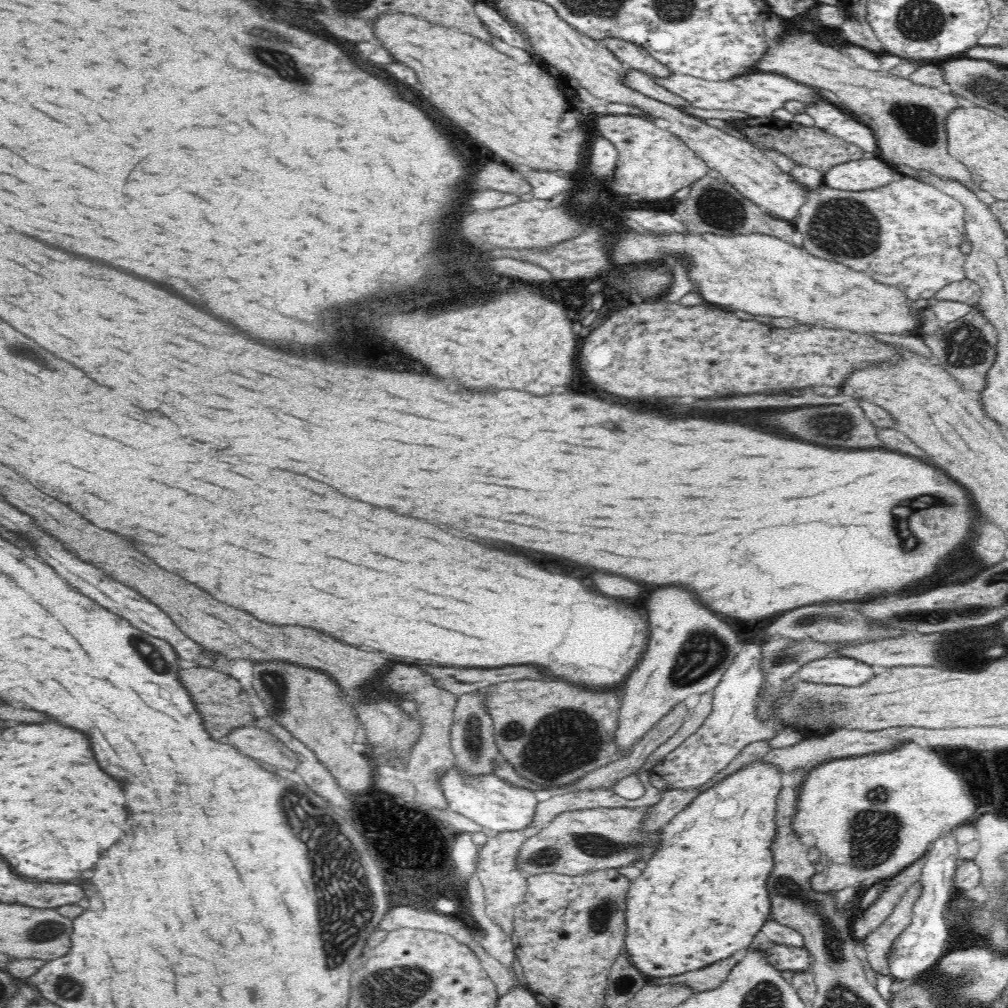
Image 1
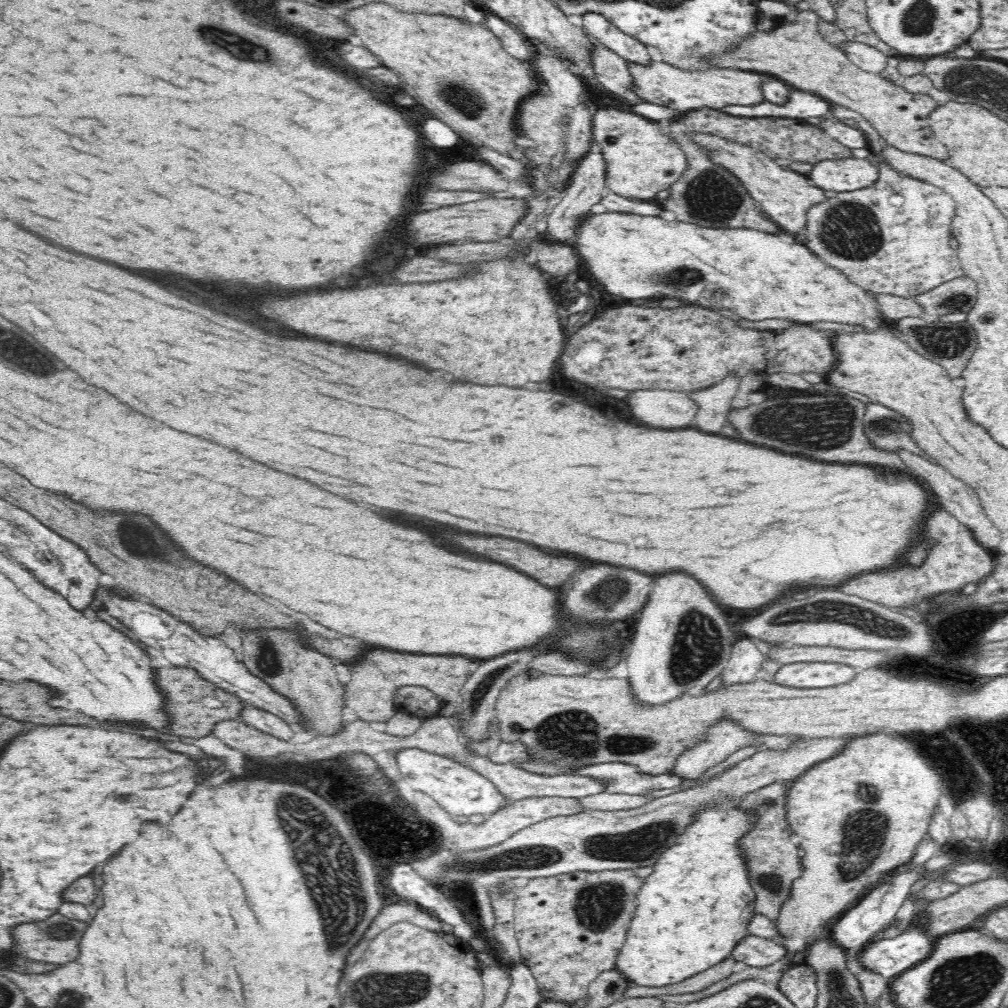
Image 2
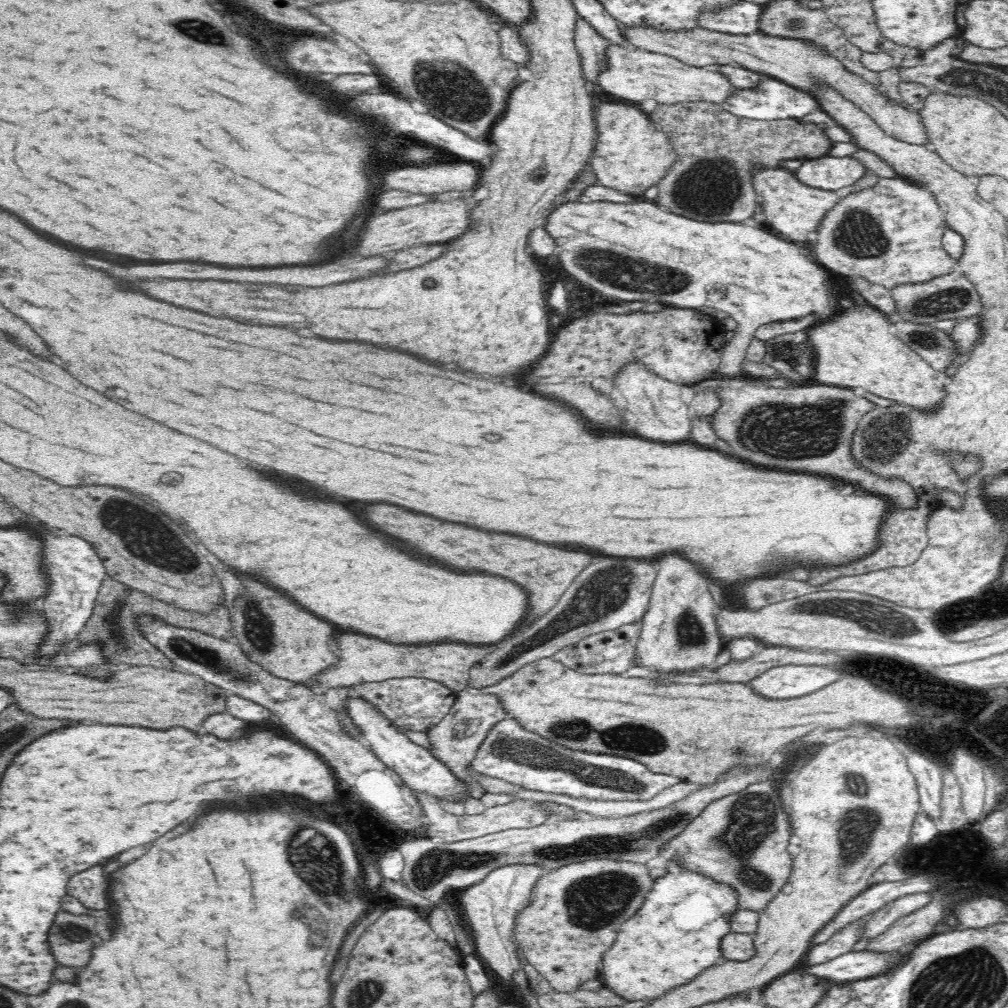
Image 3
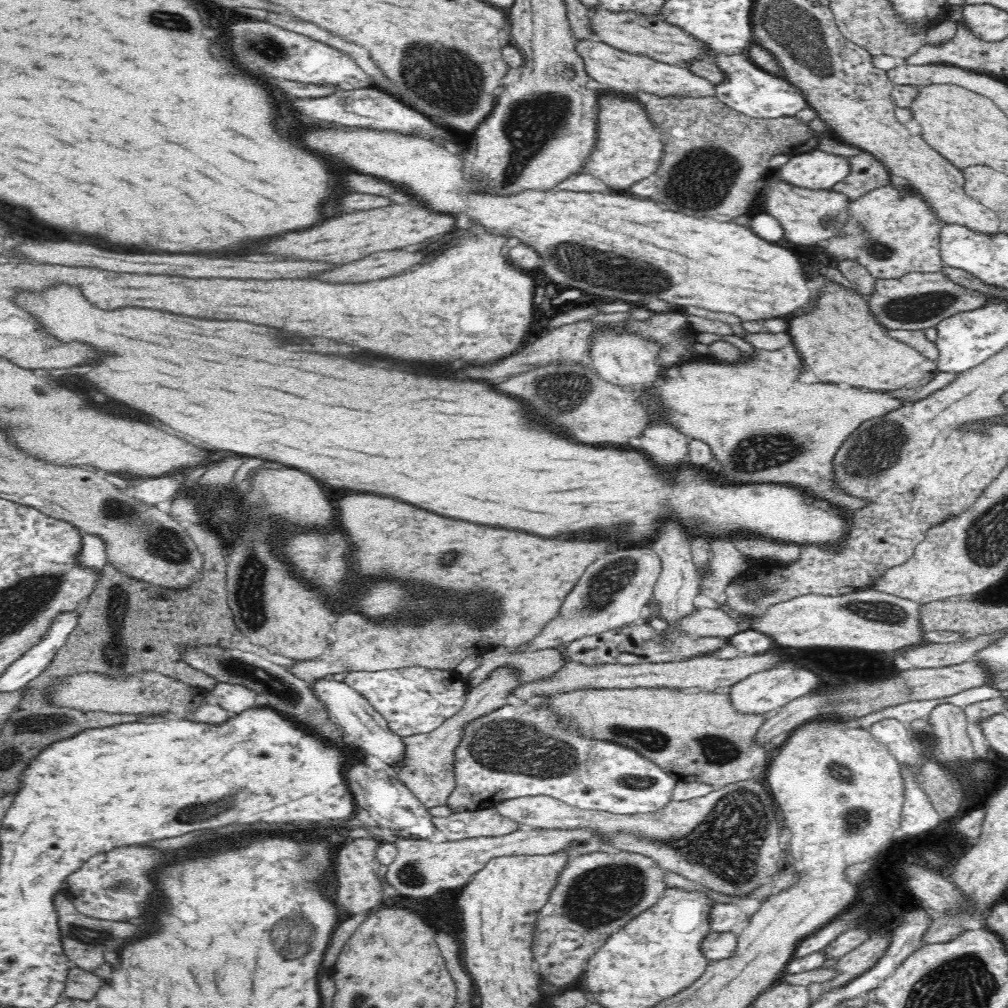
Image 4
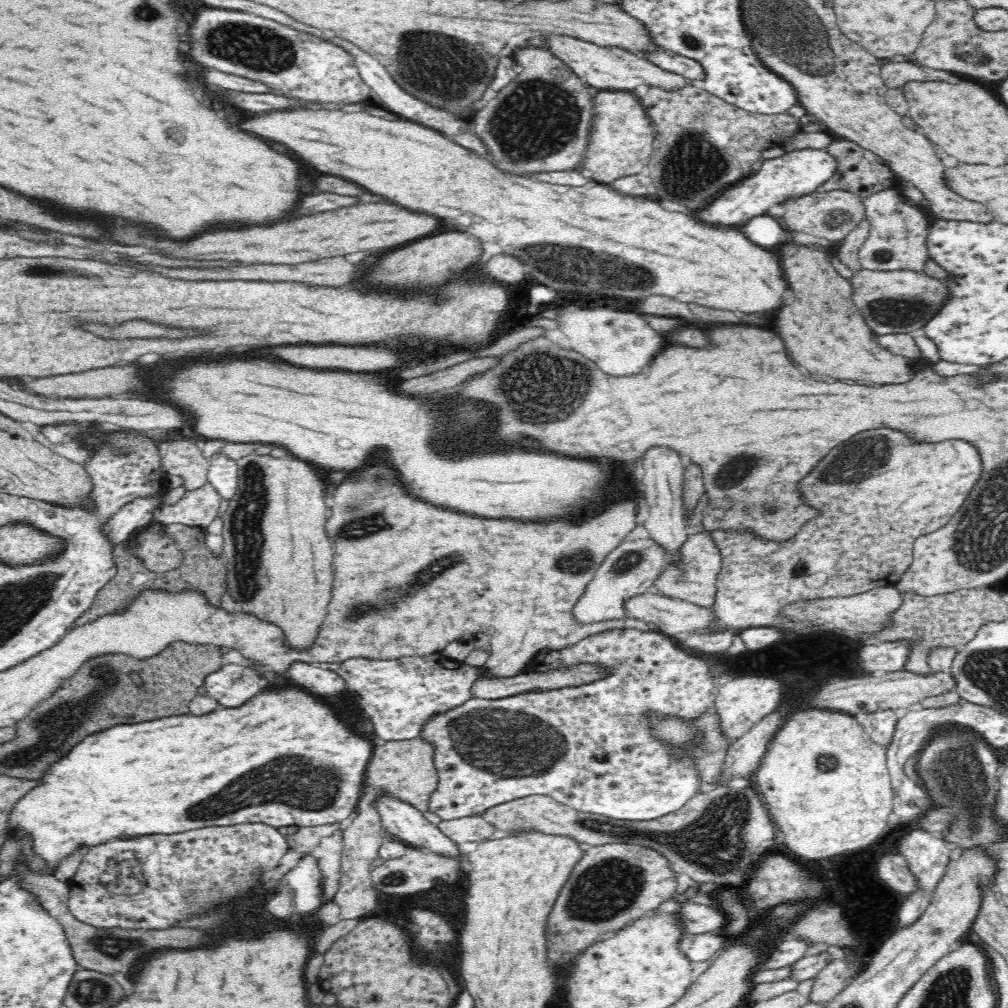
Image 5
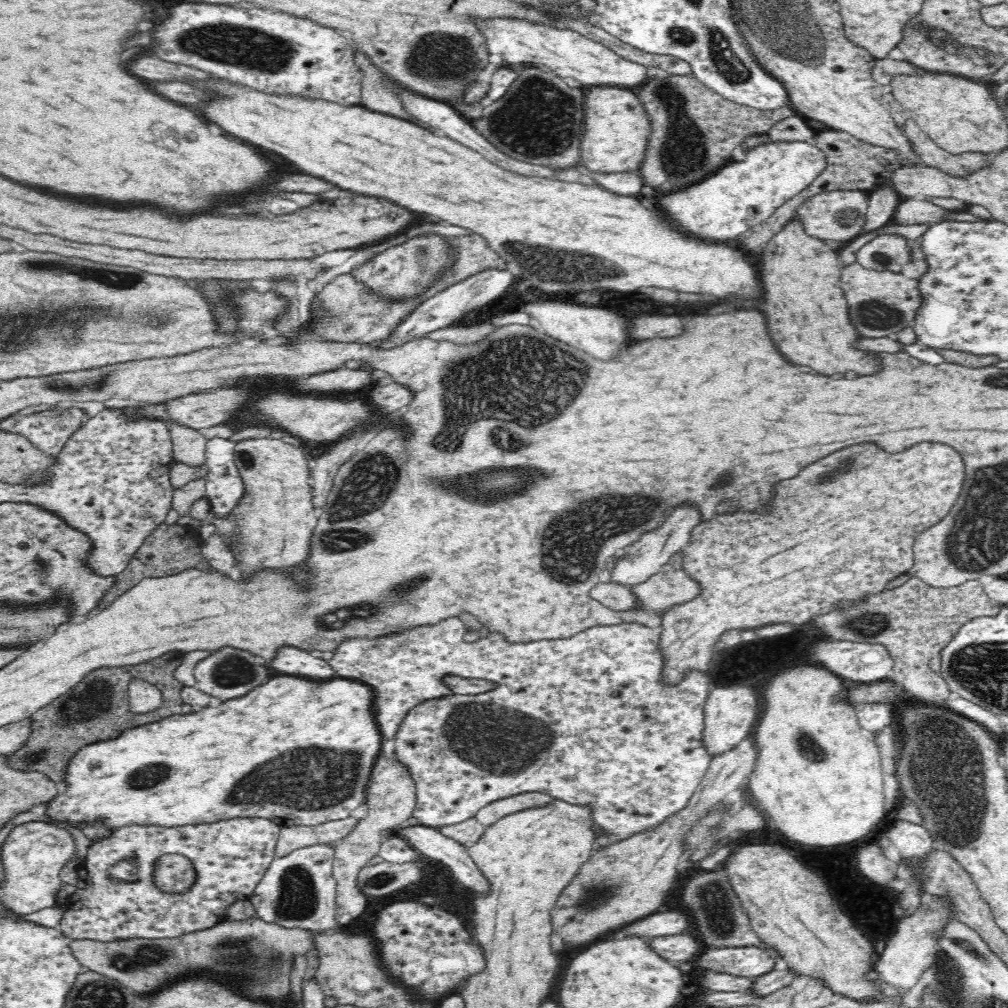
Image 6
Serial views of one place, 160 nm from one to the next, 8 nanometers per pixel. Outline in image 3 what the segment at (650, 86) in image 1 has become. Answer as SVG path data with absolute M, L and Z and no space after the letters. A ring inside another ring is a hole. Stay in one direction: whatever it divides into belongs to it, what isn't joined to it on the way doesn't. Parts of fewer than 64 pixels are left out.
M578 16L575 30L575 47L581 58L581 70L585 78L592 81L596 88L601 84L600 74L607 71L606 51L611 42L600 36L596 29L588 25L586 19Z

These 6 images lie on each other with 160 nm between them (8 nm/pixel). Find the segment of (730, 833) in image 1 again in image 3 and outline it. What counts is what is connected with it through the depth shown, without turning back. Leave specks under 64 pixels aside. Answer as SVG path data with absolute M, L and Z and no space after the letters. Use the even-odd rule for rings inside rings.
M674 858L667 860L666 872L653 880L642 906L616 930L616 938L604 953L600 977L605 986L626 1000L657 999L667 991L694 980L701 972L723 961L722 938L733 932L731 916L739 911L738 892L686 868Z

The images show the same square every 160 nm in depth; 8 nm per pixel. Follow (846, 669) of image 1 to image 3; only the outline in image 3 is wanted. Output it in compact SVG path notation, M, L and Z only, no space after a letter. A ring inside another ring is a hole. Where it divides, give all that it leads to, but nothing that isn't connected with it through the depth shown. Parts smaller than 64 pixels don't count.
M784 665L771 668L749 681L754 692L770 699L790 699L817 692L840 680L841 670L832 666Z

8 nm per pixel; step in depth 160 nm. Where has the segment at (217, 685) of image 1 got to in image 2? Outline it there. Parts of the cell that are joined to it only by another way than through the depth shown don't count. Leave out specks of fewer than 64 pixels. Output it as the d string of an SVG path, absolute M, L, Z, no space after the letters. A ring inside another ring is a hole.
M174 666L157 668L155 678L157 678L158 687L164 691L168 699L166 710L172 716L172 726L168 732L176 736L204 738L212 734L219 722L240 720L241 710L247 706L235 695L212 684L194 669Z

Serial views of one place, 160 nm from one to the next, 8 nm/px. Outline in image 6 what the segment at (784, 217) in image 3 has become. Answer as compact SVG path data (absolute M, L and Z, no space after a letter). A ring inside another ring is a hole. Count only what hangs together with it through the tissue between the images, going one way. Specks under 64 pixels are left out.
M833 190L824 191L810 196L806 202L800 204L795 213L796 221L802 223L806 233L820 240L847 241L859 236L860 228L865 221L869 195L859 190Z

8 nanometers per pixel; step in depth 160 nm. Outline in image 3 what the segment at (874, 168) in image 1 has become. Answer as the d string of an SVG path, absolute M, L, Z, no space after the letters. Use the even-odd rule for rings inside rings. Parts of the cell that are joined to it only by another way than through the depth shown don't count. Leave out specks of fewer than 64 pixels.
M820 157L805 159L797 171L796 178L817 189L835 191L858 182L865 174L865 166L852 157Z

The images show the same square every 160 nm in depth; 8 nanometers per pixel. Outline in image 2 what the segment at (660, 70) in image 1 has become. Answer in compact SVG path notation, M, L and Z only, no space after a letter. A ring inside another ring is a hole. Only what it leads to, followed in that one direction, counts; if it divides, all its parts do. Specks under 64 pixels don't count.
M586 13L582 15L582 20L583 28L594 42L612 50L626 62L646 66L652 62L645 44L619 31L604 16Z

